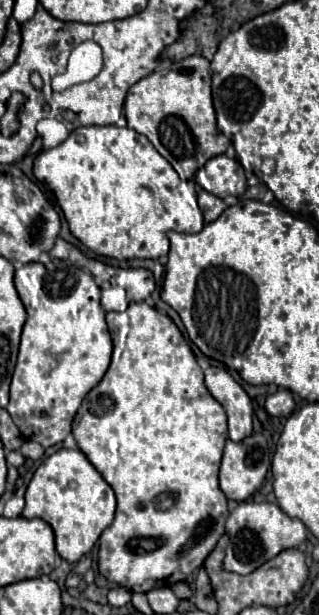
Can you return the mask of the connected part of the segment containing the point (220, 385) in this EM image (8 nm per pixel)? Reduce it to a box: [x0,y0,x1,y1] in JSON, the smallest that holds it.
[205,367,253,443]

